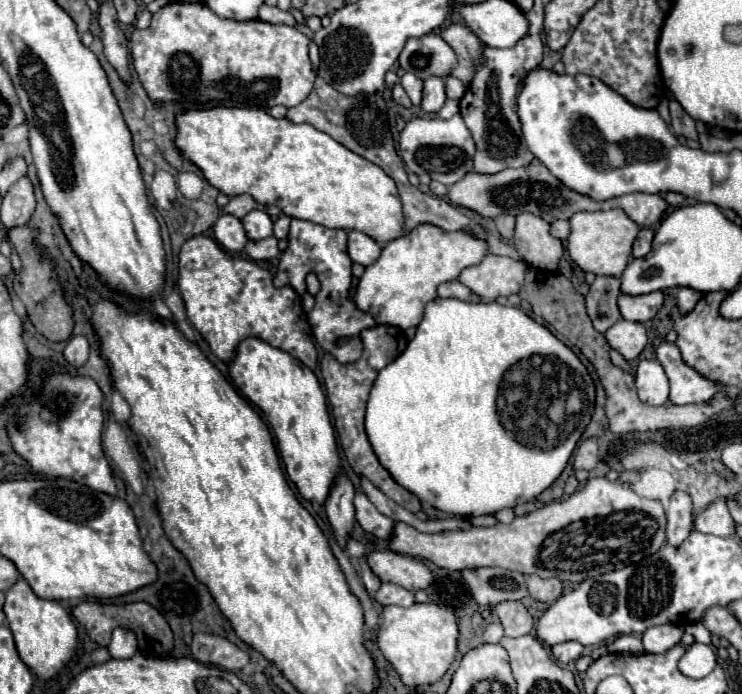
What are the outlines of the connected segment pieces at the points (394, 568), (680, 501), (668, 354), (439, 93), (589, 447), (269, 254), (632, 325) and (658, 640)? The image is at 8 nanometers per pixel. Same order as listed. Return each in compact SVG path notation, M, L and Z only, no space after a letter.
M390 550L372 552L368 556L368 564L382 582L398 584L410 592L426 590L432 582L432 572L426 568L426 564Z
M674 492L674 496L670 498L668 510L666 510L666 518L668 518L668 528L666 528L666 542L674 548L678 548L688 534L692 532L692 500L686 492Z
M662 342L656 348L656 360L670 380L672 404L704 404L722 390L722 384L702 378L696 370L686 366L680 358L680 350L672 342Z
M430 76L424 80L424 98L422 98L422 110L436 114L446 100L444 92L444 80L438 76Z
M588 438L582 440L576 448L574 454L574 468L584 468L584 470L592 470L598 464L598 444L596 438Z
M274 236L270 238L264 238L264 240L250 240L246 244L246 254L252 258L252 260L270 260L274 256L278 256L278 240Z
M618 320L612 328L606 330L604 336L610 348L618 350L626 360L634 360L646 346L646 330L638 322Z
M660 624L660 626L652 626L642 634L642 644L644 650L650 654L662 654L668 648L672 648L674 644L678 644L682 640L684 628L676 626L676 624Z

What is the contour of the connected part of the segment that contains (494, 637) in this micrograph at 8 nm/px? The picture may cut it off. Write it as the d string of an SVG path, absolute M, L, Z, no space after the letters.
M492 622L488 624L486 632L484 632L484 642L500 642L500 638L504 636L504 628L500 622Z

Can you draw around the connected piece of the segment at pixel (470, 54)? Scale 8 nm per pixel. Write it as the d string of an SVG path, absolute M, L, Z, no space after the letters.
M450 24L440 30L440 36L456 52L456 58L458 58L458 64L456 68L452 68L450 74L460 78L468 86L474 76L474 66L482 56L482 42L464 24Z

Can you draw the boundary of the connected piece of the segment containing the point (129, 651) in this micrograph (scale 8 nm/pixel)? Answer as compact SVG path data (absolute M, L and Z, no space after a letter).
M116 628L112 634L112 640L108 644L110 656L118 658L118 660L126 660L132 658L136 654L138 642L136 642L136 634L126 630L126 628Z

